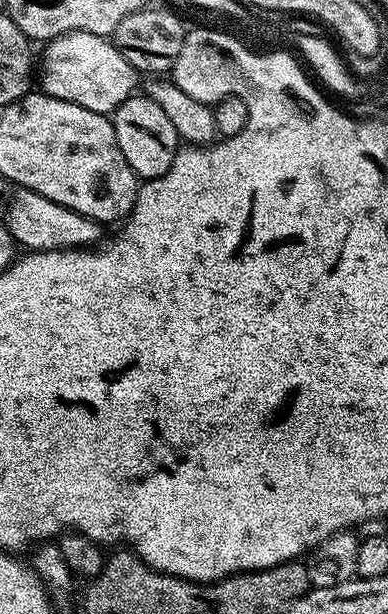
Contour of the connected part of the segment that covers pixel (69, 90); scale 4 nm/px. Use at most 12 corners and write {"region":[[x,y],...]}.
{"region":[[68,32],[48,41],[40,91],[78,102],[107,87],[121,60],[112,39]]}

